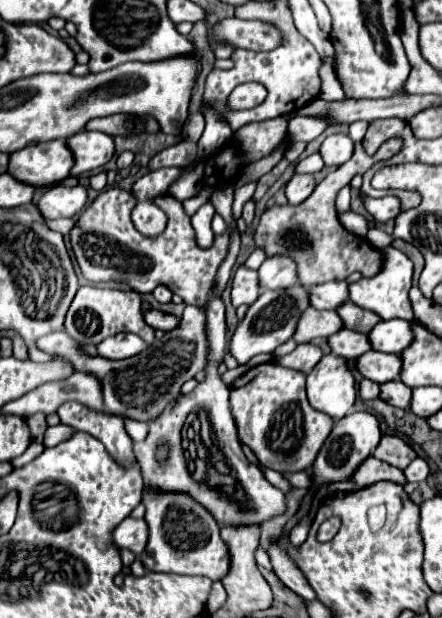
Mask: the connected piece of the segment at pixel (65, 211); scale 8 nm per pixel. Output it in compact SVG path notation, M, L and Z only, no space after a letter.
M55 185L47 189L41 199L37 201L37 209L45 219L59 219L59 217L73 217L83 211L87 201L87 187L63 187Z

